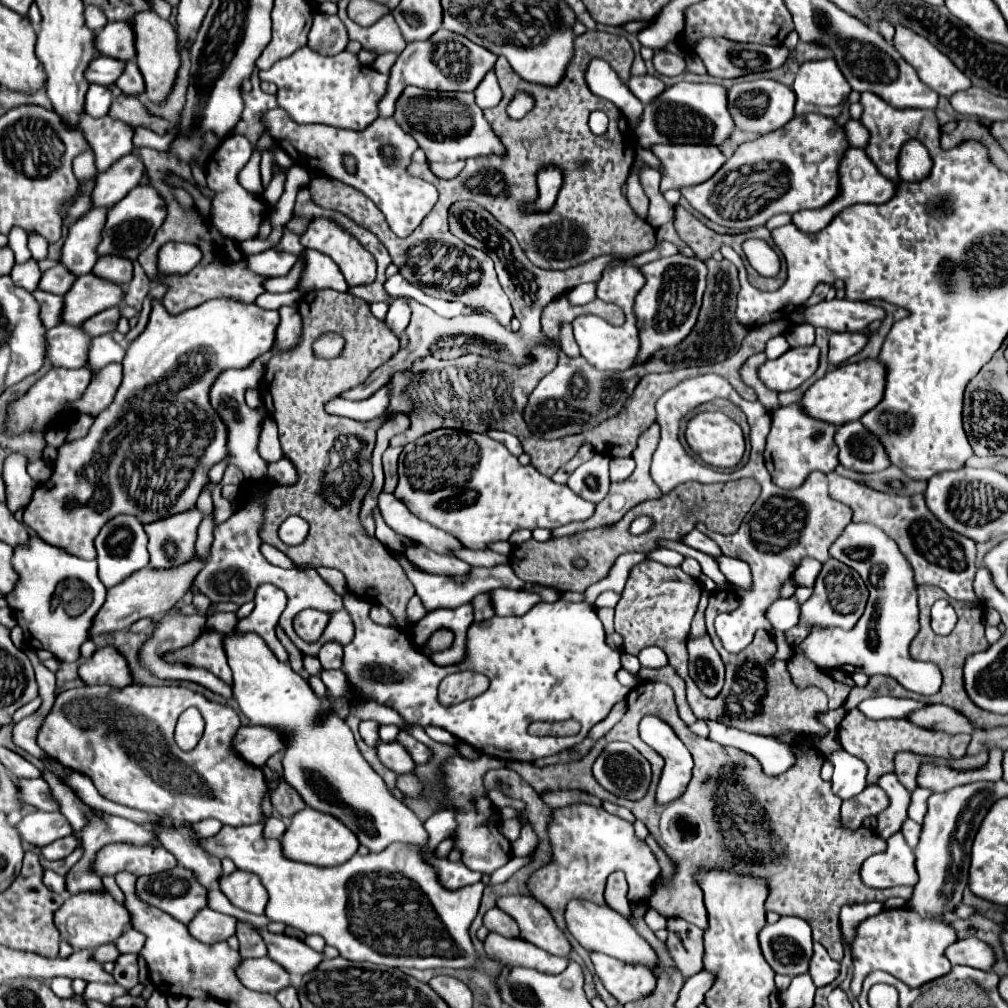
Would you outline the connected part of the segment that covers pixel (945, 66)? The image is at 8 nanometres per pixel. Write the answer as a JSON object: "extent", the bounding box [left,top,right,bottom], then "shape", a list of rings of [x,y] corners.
{"extent":[893,26,971,98],"shape":[[[897,26],[893,46],[937,94],[947,98],[971,86],[969,78],[957,70],[947,56],[943,56],[925,36],[909,30],[907,26]]]}

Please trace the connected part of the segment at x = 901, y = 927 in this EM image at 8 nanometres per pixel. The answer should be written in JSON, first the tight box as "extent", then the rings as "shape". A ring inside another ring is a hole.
{"extent":[851,908,957,996],"shape":[[[895,908],[895,910],[883,910],[877,916],[863,920],[857,926],[855,938],[851,942],[853,996],[859,996],[863,978],[875,970],[893,974],[909,988],[923,986],[925,982],[949,974],[951,962],[945,958],[945,950],[953,942],[957,942],[957,932],[951,926],[951,920],[947,920],[945,916],[933,918],[933,914],[917,914],[909,908]]]}

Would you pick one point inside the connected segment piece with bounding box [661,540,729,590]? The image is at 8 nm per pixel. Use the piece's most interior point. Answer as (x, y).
(709, 566)

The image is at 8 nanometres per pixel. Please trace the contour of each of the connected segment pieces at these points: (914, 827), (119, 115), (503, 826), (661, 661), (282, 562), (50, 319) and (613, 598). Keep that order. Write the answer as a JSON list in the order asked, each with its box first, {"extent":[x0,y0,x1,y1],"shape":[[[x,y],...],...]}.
[{"extent":[901,818,921,848],"shape":[[[907,818],[907,820],[903,822],[903,826],[901,826],[901,832],[903,832],[903,836],[905,836],[907,844],[909,844],[911,848],[915,848],[915,846],[917,846],[917,842],[919,842],[921,826],[919,826],[917,822],[913,822],[911,818]]]},{"extent":[109,94,169,134],"shape":[[[121,94],[119,98],[115,98],[113,104],[111,104],[111,110],[109,110],[109,116],[117,118],[117,120],[123,120],[123,122],[127,122],[131,126],[151,128],[157,134],[163,134],[169,128],[167,120],[147,114],[137,96],[125,96],[125,94]]]},{"extent":[499,818,521,842],"shape":[[[513,818],[513,820],[503,820],[501,824],[499,824],[499,830],[501,830],[501,834],[509,840],[509,842],[515,842],[517,838],[519,838],[519,832],[521,832],[521,820],[517,820],[517,818]]]},{"extent":[637,646,667,668],"shape":[[[649,646],[649,648],[643,648],[639,654],[637,654],[641,666],[645,668],[661,668],[667,664],[667,656],[661,648],[657,646]]]},{"extent":[261,544,297,568],"shape":[[[263,544],[263,546],[261,546],[261,552],[263,552],[263,556],[265,556],[273,566],[279,566],[279,568],[297,568],[293,560],[289,560],[283,552],[279,552],[277,548],[273,548],[273,546],[269,546],[269,544]]]},{"extent":[33,290,63,328],"shape":[[[43,290],[33,292],[33,296],[37,298],[37,302],[41,304],[41,320],[47,328],[53,328],[57,324],[61,324],[61,310],[63,310],[63,296],[57,294],[49,294]]]},{"extent":[595,592,619,608],"shape":[[[603,592],[603,594],[599,594],[597,596],[597,600],[595,600],[595,608],[603,608],[603,606],[611,606],[611,608],[615,608],[617,606],[617,602],[619,602],[619,594],[617,592]]]}]

